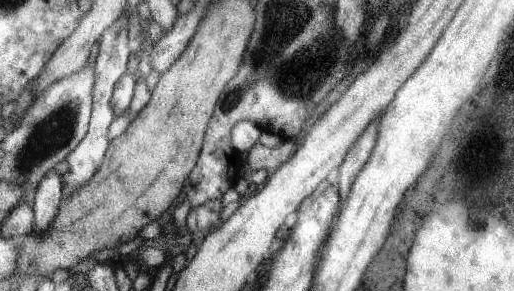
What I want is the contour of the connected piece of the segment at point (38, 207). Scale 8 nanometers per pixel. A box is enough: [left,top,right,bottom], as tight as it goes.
[32,170,63,229]

